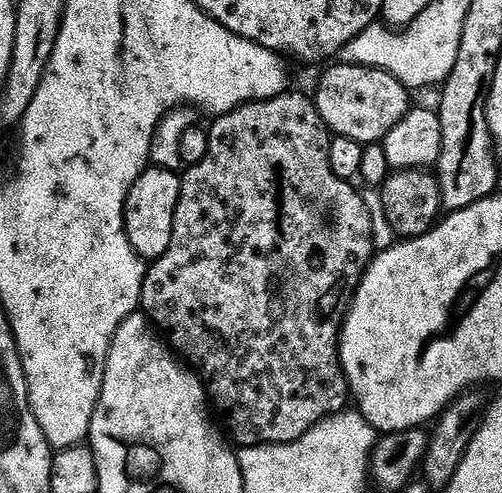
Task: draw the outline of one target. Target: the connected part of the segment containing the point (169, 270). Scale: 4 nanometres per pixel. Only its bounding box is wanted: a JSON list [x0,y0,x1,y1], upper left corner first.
[140,90,375,449]

